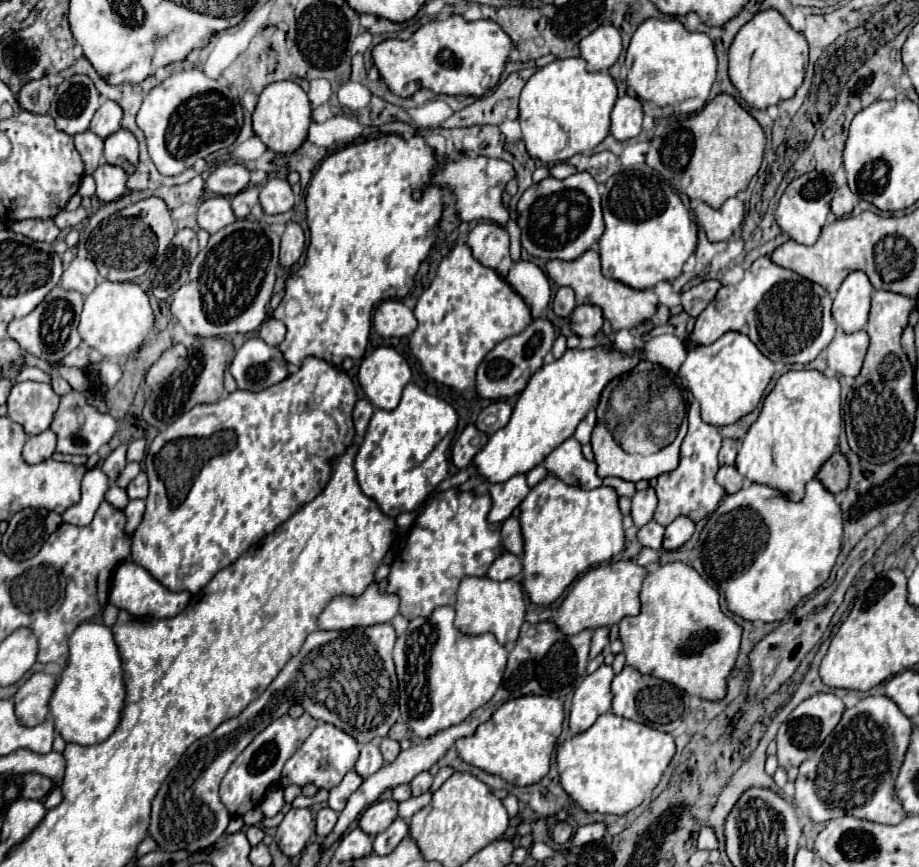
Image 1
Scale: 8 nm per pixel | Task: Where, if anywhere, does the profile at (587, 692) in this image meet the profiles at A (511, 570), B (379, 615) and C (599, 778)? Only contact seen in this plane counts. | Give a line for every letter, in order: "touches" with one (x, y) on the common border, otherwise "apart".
A: apart
B: apart
C: touches (592, 724)

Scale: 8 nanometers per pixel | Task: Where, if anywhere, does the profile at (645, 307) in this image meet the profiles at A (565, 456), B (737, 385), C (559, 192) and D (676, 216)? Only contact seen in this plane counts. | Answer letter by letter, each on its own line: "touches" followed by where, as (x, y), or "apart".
A: apart
B: apart
C: touches (570, 259)
D: touches (613, 277)

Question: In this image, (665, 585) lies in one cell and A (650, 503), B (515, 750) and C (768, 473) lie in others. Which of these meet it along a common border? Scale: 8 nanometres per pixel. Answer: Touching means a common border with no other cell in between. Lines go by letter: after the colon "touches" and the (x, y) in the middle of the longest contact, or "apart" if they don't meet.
A: apart
B: apart
C: apart

